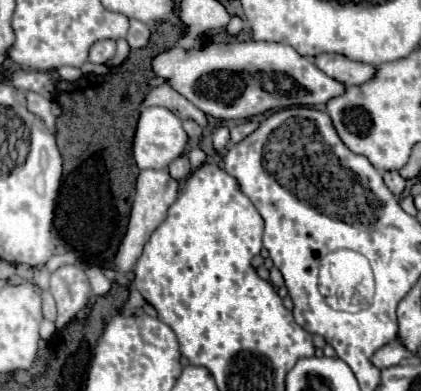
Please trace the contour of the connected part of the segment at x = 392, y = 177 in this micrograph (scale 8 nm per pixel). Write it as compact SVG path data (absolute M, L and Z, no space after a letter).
M383 172L383 178L385 178L387 188L389 188L395 196L401 196L401 194L403 194L403 190L405 190L405 180L401 178L399 172Z

